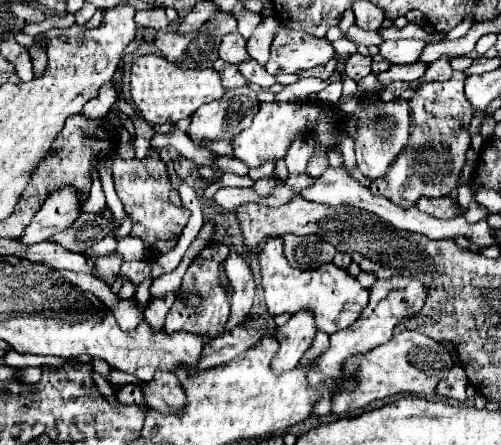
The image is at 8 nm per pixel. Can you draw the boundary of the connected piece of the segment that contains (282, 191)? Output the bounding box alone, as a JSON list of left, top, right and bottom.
[259,185,293,207]

